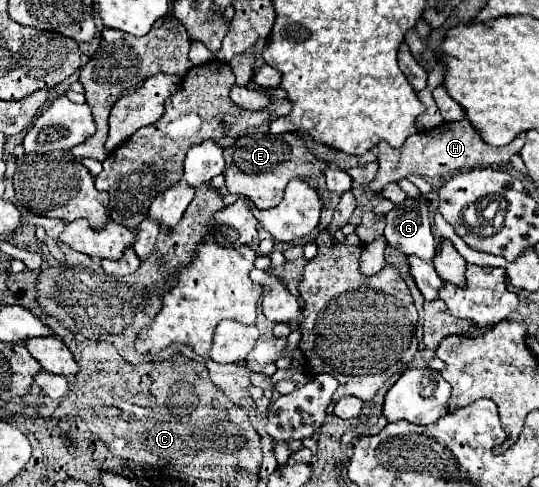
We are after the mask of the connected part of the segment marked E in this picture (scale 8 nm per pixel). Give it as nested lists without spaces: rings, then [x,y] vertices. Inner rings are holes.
[[[293,133],[283,135],[247,135],[235,141],[231,147],[223,149],[225,155],[225,187],[229,193],[249,197],[257,209],[271,209],[279,205],[283,191],[291,177],[303,177],[313,187],[317,185],[317,177],[329,167],[327,163],[315,159],[311,151],[305,147],[303,139]]]

